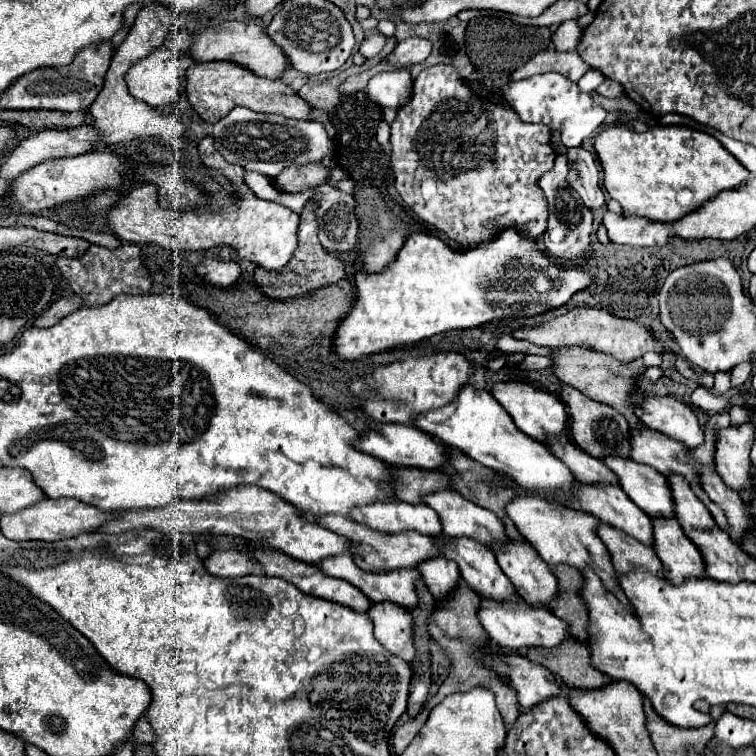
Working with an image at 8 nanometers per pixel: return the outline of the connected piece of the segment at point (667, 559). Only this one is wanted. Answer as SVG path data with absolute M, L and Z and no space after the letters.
M653 520L655 526L655 552L663 562L665 568L665 578L679 586L687 578L701 578L705 576L705 560L699 552L699 548L685 536L683 528L679 526L677 520L673 522L657 522Z

